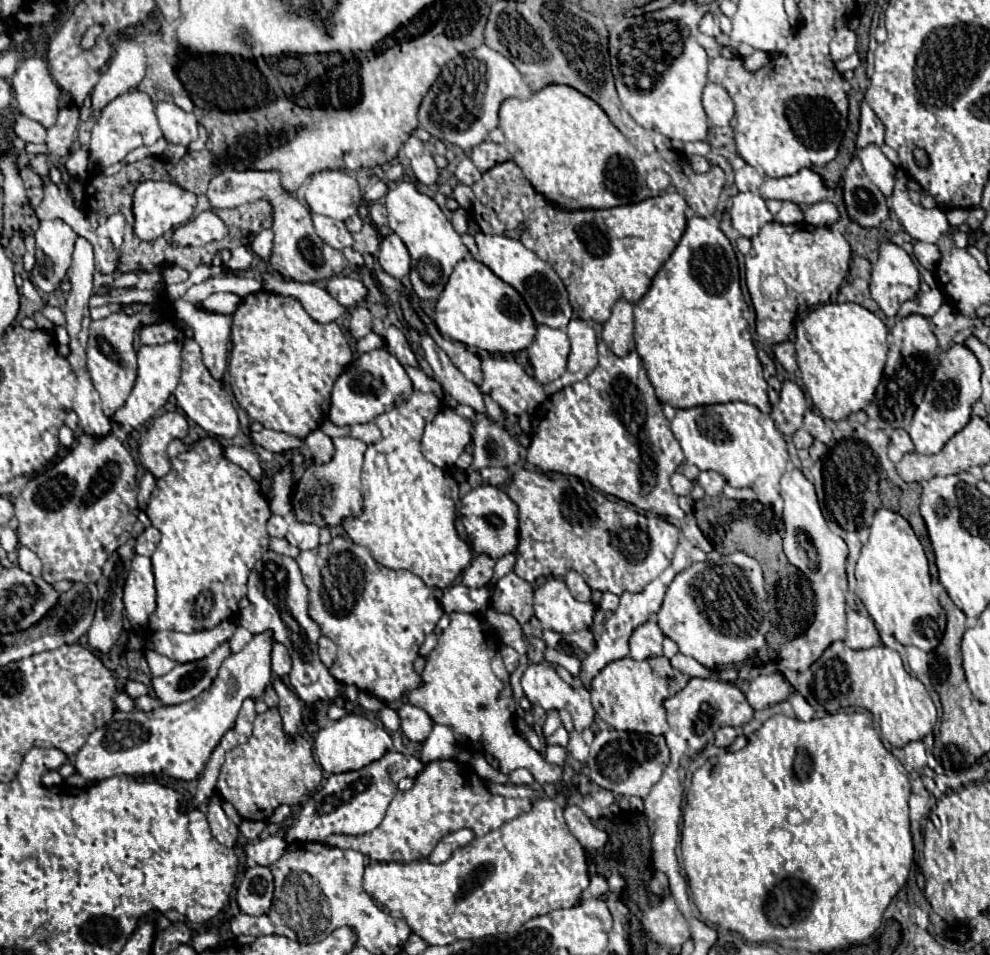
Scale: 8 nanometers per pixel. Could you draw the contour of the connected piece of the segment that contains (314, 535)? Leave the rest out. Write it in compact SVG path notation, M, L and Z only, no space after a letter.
M293 521L289 525L287 539L291 539L299 549L315 549L319 545L319 527Z

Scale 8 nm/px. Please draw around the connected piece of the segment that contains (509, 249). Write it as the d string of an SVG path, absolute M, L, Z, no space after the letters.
M477 233L475 241L479 247L479 261L483 265L487 265L499 279L509 283L511 287L515 287L523 295L523 299L527 301L537 325L543 323L543 325L549 325L555 329L567 327L569 319L573 317L573 311L571 311L571 305L567 299L565 285L549 263L541 261L533 251L523 247L523 243L517 239L509 239L503 235Z

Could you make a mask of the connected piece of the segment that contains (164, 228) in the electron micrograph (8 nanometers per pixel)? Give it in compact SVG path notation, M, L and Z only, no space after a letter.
M145 181L135 189L133 197L133 213L135 213L135 235L143 241L153 241L159 235L173 231L177 225L189 221L193 217L197 197L175 183L165 181Z

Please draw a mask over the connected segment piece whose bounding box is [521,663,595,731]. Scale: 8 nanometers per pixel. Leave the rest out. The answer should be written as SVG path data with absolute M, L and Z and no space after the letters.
M531 663L521 677L521 685L525 697L533 705L541 705L545 711L565 709L573 717L577 731L591 727L591 723L595 721L595 711L589 697L585 703L585 697L571 685L561 681L555 669L547 663Z

